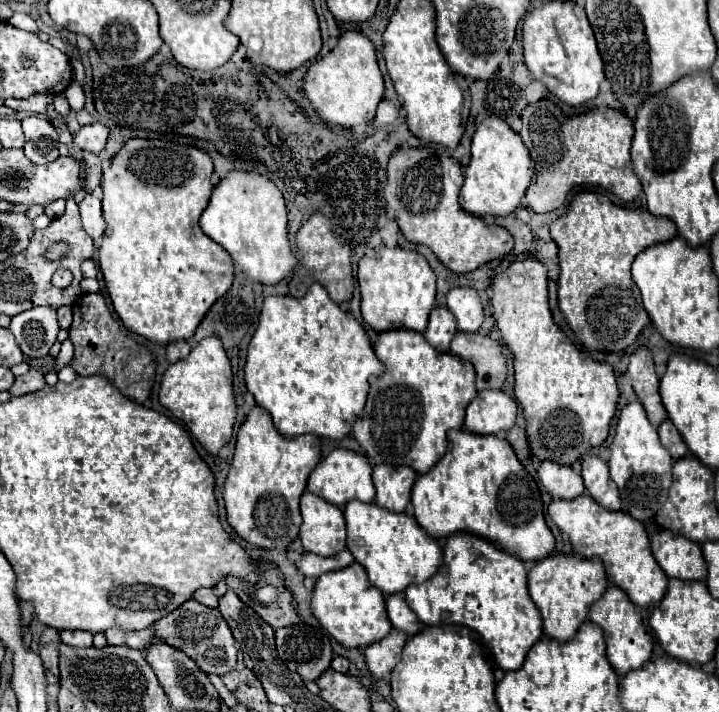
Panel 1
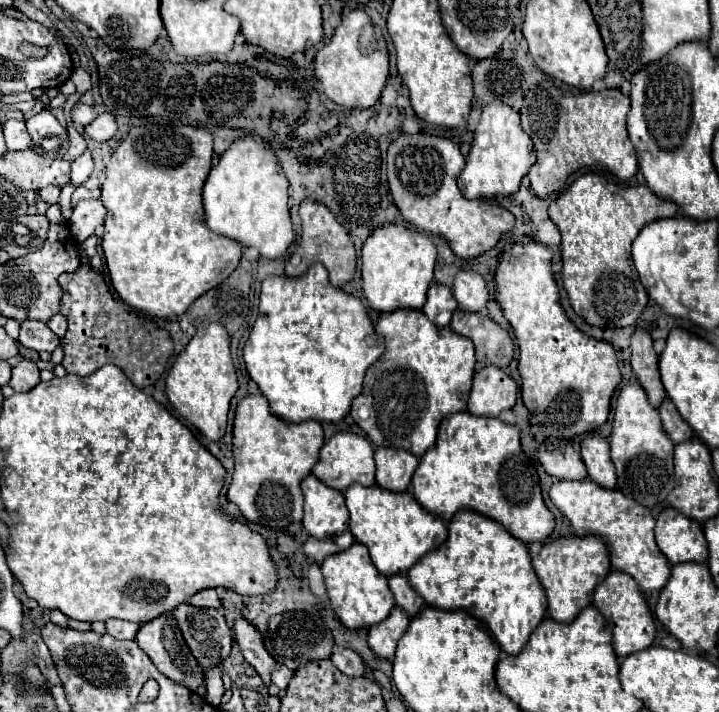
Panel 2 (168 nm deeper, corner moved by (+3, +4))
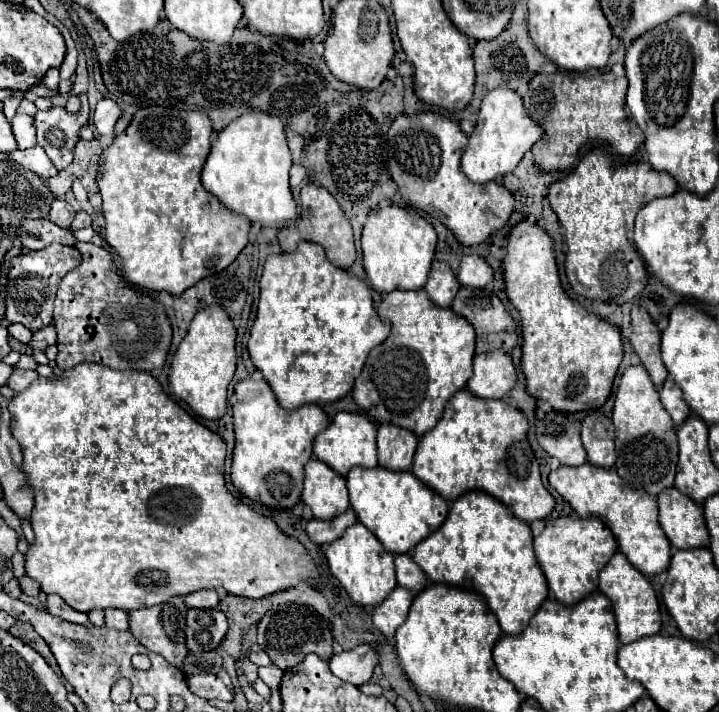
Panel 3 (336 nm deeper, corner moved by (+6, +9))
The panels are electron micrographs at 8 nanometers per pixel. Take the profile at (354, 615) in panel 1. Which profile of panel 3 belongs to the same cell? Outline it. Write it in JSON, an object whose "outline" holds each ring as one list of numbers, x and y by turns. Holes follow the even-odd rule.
{"outline":[[354,523,346,529,346,533,328,545,326,559,330,573,340,581,350,599,362,607,380,605,394,589,396,589,396,573,394,573,394,557,386,553,380,541,360,523]]}

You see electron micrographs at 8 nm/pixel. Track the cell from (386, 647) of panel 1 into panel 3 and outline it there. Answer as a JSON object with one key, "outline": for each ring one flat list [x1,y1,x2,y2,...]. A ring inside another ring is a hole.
{"outline":[[396,587,390,593,390,597,384,599,384,603,380,603,374,609,372,623,386,637,388,643,394,641,394,631,398,629,398,625,402,625,406,621,410,603,412,603,412,593,404,593,404,589]]}

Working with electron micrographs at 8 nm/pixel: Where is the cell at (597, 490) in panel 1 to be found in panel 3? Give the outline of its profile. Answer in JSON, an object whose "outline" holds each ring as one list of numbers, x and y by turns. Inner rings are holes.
{"outline":[[592,411,582,421,582,445,588,461,602,469,612,469,616,461,614,453,614,425,600,411]]}

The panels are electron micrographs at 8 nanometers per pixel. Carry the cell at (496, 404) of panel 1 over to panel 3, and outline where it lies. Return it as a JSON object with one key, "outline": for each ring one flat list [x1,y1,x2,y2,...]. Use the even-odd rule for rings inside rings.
{"outline":[[492,351,474,357,474,375,468,391,480,399,504,399,516,383,512,359,504,351]]}

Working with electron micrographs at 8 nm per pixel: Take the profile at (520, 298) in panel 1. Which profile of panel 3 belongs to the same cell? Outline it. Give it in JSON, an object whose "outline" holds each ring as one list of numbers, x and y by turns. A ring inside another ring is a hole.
{"outline":[[520,221,510,233,506,249,508,253,502,259,502,271,504,271,508,301,514,305,514,309,520,315,522,373,526,377,526,391,536,399,548,401,552,409,560,413,580,413,580,411,600,409,612,391,612,383,624,355,620,329,596,315,590,315,582,305,574,303,564,293,558,279,552,239,538,225,528,225,526,221]]}

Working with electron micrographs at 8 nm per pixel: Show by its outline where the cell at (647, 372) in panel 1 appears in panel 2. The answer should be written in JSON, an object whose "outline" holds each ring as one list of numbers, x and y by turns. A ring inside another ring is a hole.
{"outline":[[637,328,633,338,631,338,631,366,633,372,637,374,639,382,643,384,651,406,659,406,663,402,665,388,659,376,659,356,653,350,653,340,651,334,645,328]]}

